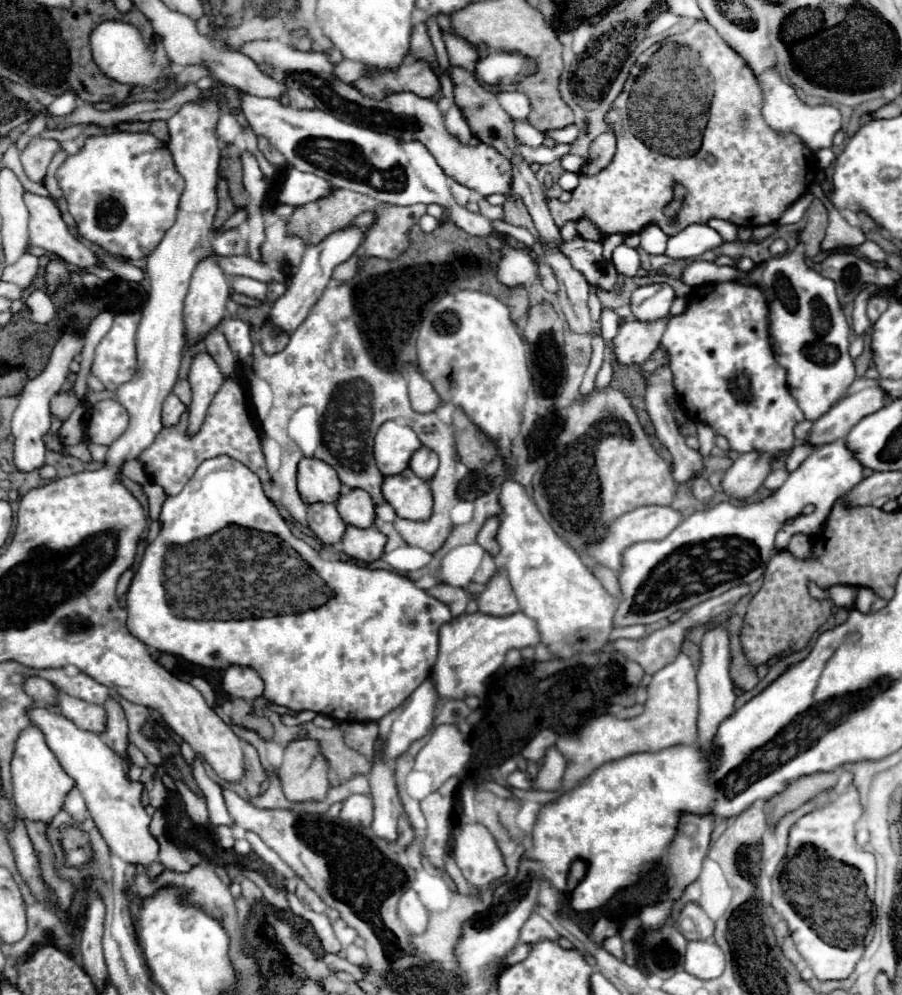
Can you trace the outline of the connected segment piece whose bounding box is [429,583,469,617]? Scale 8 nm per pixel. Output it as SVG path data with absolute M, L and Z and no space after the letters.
M439 583L433 589L429 589L429 595L439 599L441 603L445 603L455 617L463 615L465 609L467 609L467 603L469 603L469 595L465 593L465 589L451 587L451 585L445 585L445 583Z

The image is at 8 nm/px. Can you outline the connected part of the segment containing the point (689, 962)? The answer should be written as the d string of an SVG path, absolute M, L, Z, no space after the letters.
M689 941L685 971L697 979L717 979L725 971L725 953L713 941Z

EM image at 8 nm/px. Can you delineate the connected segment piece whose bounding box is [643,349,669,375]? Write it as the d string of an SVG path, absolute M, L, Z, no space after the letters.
M657 349L657 351L655 351L655 353L653 353L645 363L643 363L643 373L647 375L649 371L653 371L653 367L659 367L661 363L667 363L667 359L669 359L669 357L667 357L663 351Z

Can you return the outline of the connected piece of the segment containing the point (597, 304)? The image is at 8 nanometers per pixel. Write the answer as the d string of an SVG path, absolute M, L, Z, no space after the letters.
M591 285L591 289L589 289L589 309L591 309L593 321L599 321L599 315L601 315L603 305L601 305L601 301L597 299L597 287L595 287L595 285Z

